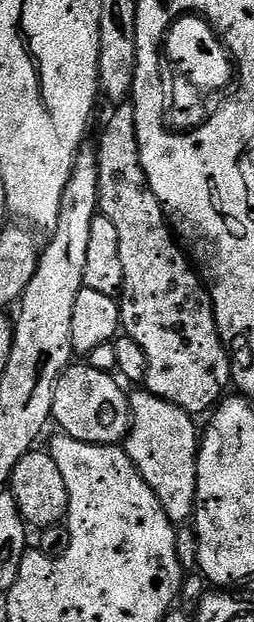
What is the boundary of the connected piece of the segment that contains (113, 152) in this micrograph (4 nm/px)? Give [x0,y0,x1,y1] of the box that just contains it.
[97,102,233,417]

